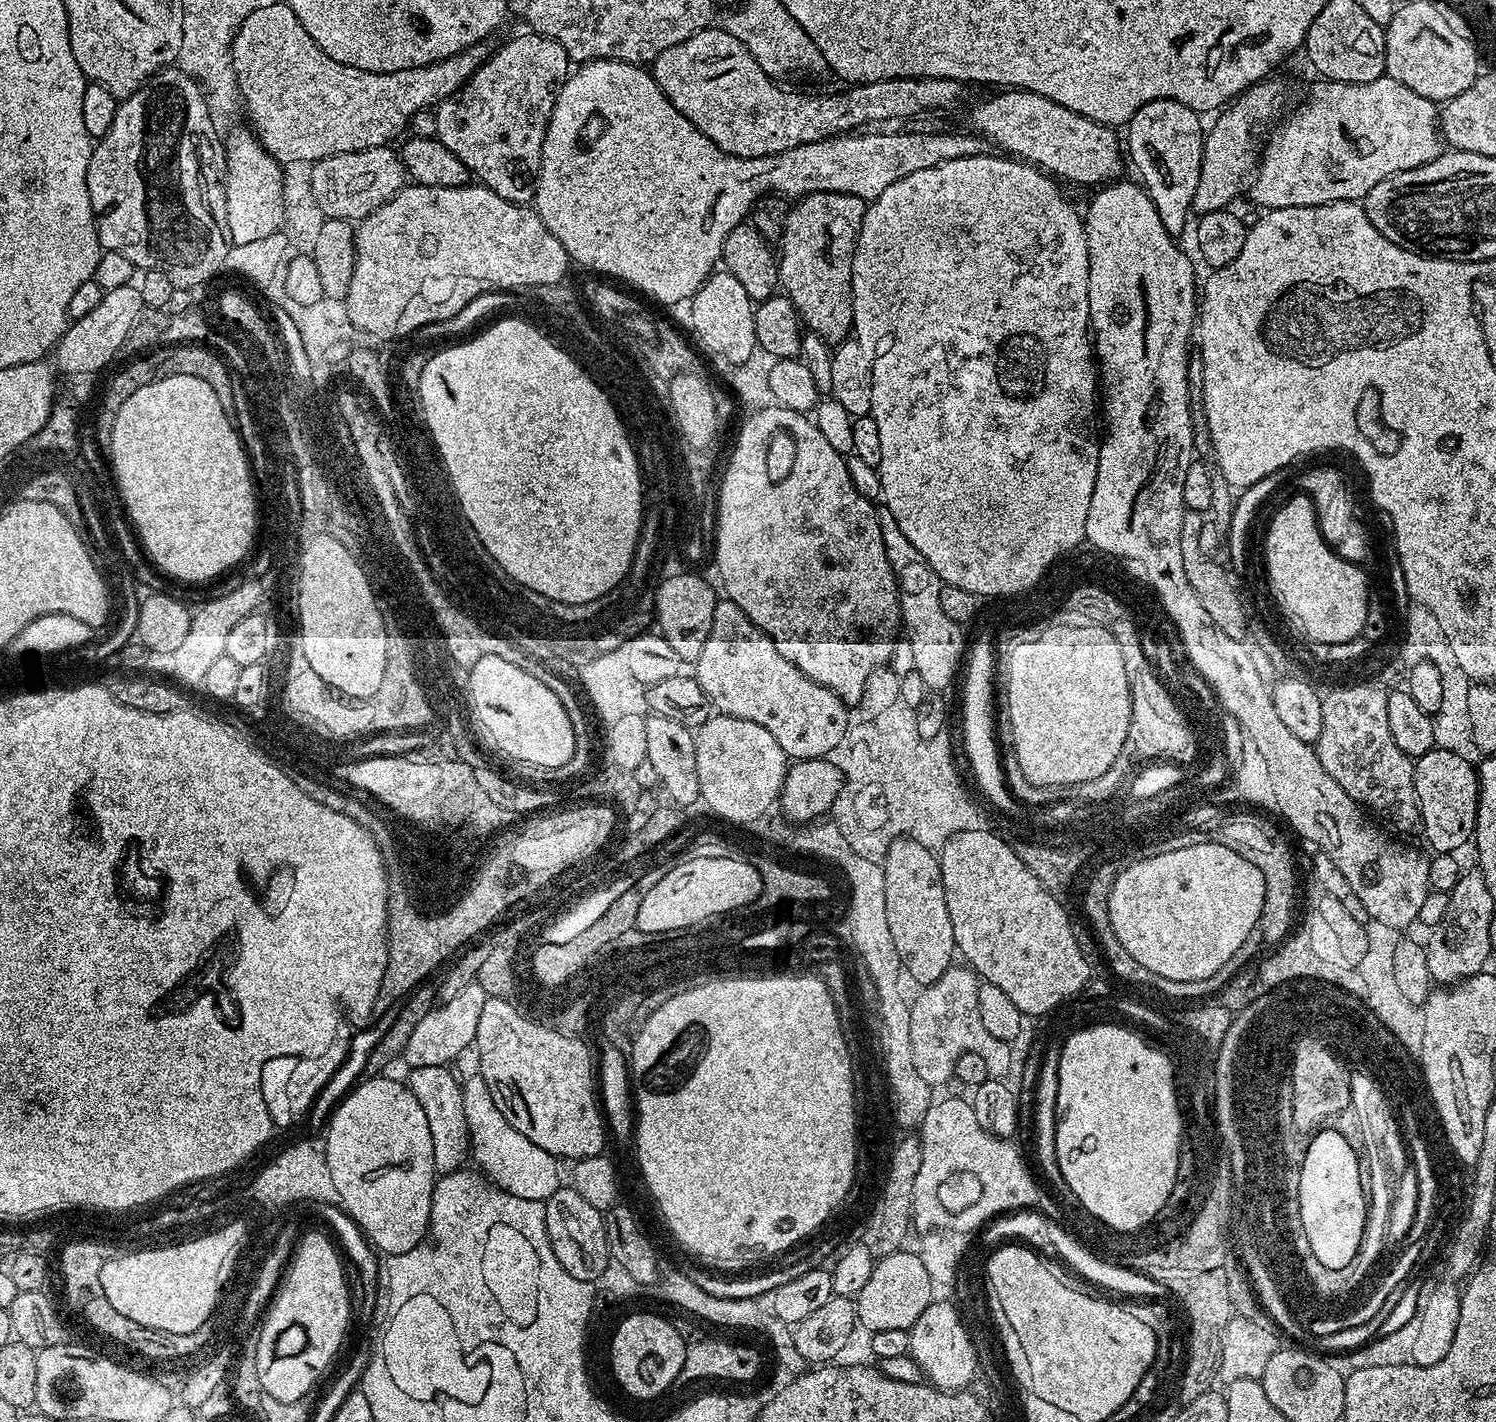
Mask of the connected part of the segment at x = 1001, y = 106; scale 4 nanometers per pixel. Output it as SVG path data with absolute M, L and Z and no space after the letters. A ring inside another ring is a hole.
M1000 90L997 92L1000 92L997 96L992 96L989 100L980 100L976 105L973 103L967 109L967 111L969 110L968 120L972 123L969 124L971 131L985 136L999 149L1000 147L1006 148L1010 151L1007 153L1027 160L1030 164L1061 181L1070 180L1074 184L1103 186L1115 181L1123 173L1120 171L1123 170L1124 164L1126 168L1126 156L1122 151L1121 141L1120 144L1116 141L1117 129L1115 127L1094 122L1037 92L1023 90Z

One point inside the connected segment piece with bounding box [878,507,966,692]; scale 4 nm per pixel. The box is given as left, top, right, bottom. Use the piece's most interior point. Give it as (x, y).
(936, 643)

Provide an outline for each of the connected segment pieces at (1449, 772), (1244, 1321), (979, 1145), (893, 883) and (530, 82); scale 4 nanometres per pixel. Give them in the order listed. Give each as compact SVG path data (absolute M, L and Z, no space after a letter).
M1431 748L1414 760L1414 790L1420 807L1422 833L1436 854L1456 854L1473 839L1480 801L1480 778L1475 763L1449 750Z
M1240 1280L1232 1284L1226 1284L1226 1287L1228 1288L1228 1320L1224 1320L1225 1329L1220 1328L1222 1354L1218 1371L1219 1381L1225 1385L1241 1378L1259 1379L1265 1372L1270 1358L1282 1346L1282 1340L1280 1340L1280 1338L1282 1339L1281 1331L1277 1328L1273 1317L1261 1306L1252 1285L1245 1282L1245 1280Z
M947 1098L937 1099L928 1108L928 1113L924 1116L924 1120L918 1125L918 1135L921 1142L922 1148L922 1166L919 1167L918 1176L914 1183L914 1194L913 1194L913 1208L912 1214L914 1217L915 1227L918 1229L926 1228L925 1230L943 1230L945 1233L949 1232L965 1232L975 1233L977 1230L983 1229L989 1222L996 1220L1001 1214L1011 1214L1017 1210L1027 1209L1040 1196L1040 1188L1036 1185L1034 1177L1028 1173L1028 1168L1024 1165L1024 1160L1020 1157L1018 1149L1012 1145L1011 1139L995 1136L990 1134L986 1130L982 1130L982 1126L978 1126L978 1118L974 1118L974 1110L972 1109L971 1103L967 1099L951 1100Z
M914 842L898 843L891 852L887 852L882 861L882 871L884 874L884 881L886 882L886 922L890 926L890 935L894 938L894 946L898 950L900 959L902 961L902 968L905 973L908 972L914 979L920 983L920 986L927 986L933 984L938 978L942 978L942 974L946 974L948 968L953 967L954 960L952 960L952 952L957 951L956 939L954 938L954 926L950 922L950 910L946 906L946 894L942 886L942 874L940 873L940 862L935 851L926 849L926 847Z
M527 34L528 36L516 36L509 44L504 44L500 49L493 51L485 60L484 65L477 70L473 76L464 83L463 88L449 98L443 100L435 109L436 114L436 135L438 139L444 143L446 150L450 150L454 154L458 154L458 158L462 158L462 162L467 166L469 173L473 177L476 176L483 187L489 188L494 194L498 194L498 198L502 198L511 204L528 206L535 201L536 198L536 179L540 173L540 163L542 162L542 142L546 138L546 126L550 122L550 114L556 105L556 96L560 93L560 86L568 79L570 75L570 61L568 59L568 51L558 42L554 42L548 36L538 36L535 34Z

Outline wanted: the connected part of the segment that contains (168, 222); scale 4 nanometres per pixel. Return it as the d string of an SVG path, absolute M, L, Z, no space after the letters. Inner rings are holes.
M169 66L156 73L134 94L130 94L126 99L117 103L114 122L110 122L110 130L106 130L106 134L91 149L88 157L88 173L86 174L88 207L91 219L96 222L96 238L99 247L105 252L117 252L125 256L125 258L130 258L130 262L138 270L151 268L160 270L170 278L174 288L199 289L204 285L209 274L216 276L219 273L222 260L227 257L228 247L222 242L226 237L226 233L218 228L214 218L211 217L210 210L207 209L201 187L199 160L197 158L198 143L196 137L201 130L214 122L210 113L212 113L212 110L206 101L201 85L177 66Z

